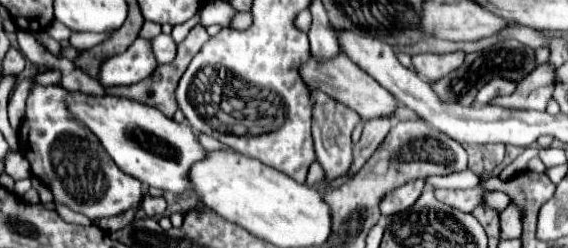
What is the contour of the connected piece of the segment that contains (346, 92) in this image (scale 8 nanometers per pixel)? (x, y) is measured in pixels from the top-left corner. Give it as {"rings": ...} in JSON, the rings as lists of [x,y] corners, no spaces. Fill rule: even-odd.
{"rings":[[[339,54],[325,62],[317,60],[315,56],[309,56],[309,60],[299,66],[299,76],[305,80],[305,84],[309,84],[309,88],[321,90],[321,92],[329,94],[331,98],[335,98],[337,102],[353,108],[357,114],[361,114],[363,120],[391,116],[399,106],[397,100],[381,84],[377,84],[369,74],[365,74],[357,64],[349,62],[349,58],[345,58],[345,54]]]}

